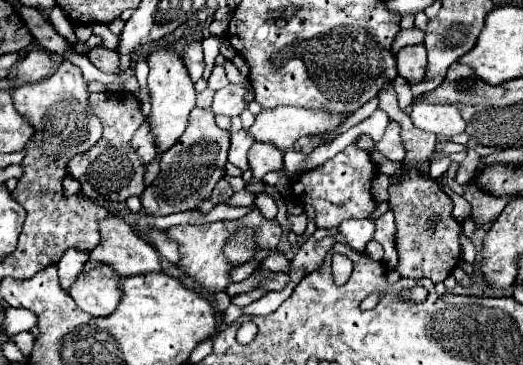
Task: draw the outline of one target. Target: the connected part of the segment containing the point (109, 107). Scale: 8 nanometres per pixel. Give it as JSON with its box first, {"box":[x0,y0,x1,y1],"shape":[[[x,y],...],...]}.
{"box":[69,92,147,202],"shape":[[[99,92],[89,96],[89,104],[103,122],[103,136],[89,152],[69,160],[69,174],[81,182],[83,196],[95,202],[125,202],[131,196],[141,196],[145,190],[147,168],[131,146],[135,130],[145,120],[139,100],[129,92]]]}

